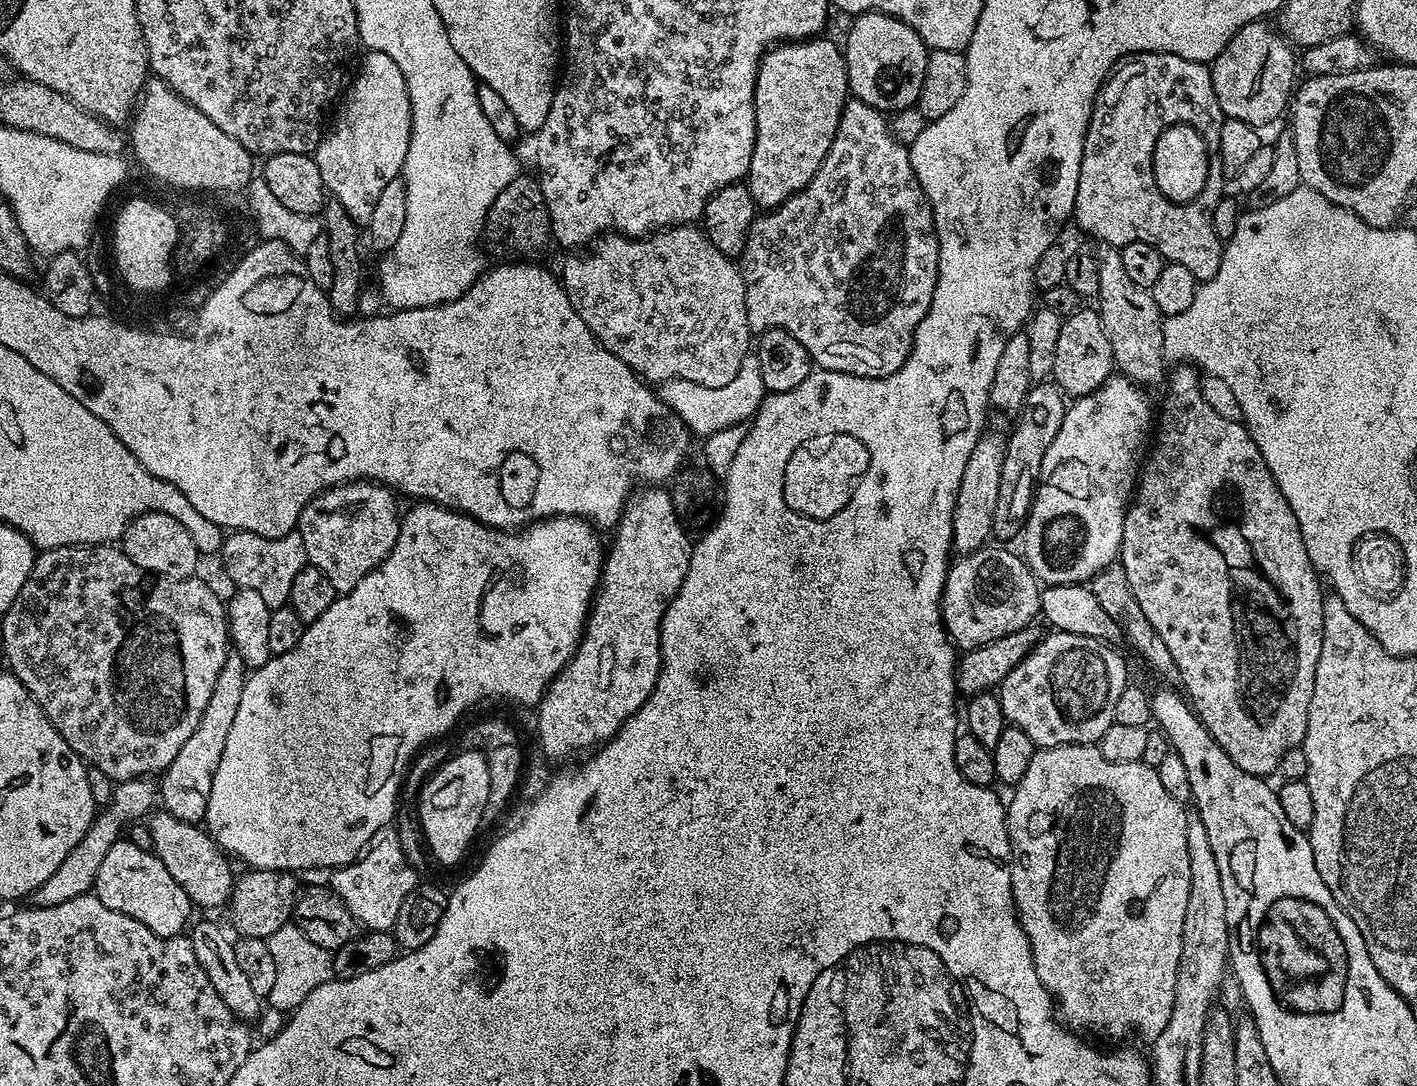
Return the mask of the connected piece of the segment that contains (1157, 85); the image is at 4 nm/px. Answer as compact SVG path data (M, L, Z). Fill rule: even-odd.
M1140 52L1137 56L1127 57L1116 65L1104 81L1092 107L1090 126L1084 135L1074 224L1086 235L1093 236L1093 241L1113 244L1115 248L1121 249L1130 242L1146 242L1159 250L1165 261L1186 266L1186 270L1190 270L1190 274L1194 274L1198 282L1214 278L1214 274L1218 274L1218 266L1224 253L1222 242L1214 234L1212 225L1214 206L1218 206L1218 202L1226 194L1226 173L1222 158L1216 154L1220 151L1220 131L1224 119L1226 117L1221 112L1218 98L1214 94L1212 70L1208 64L1199 64L1165 52ZM1175 124L1193 127L1205 140L1209 153L1212 153L1209 155L1209 170L1202 190L1197 197L1184 202L1171 201L1162 194L1152 169L1155 143L1163 131Z

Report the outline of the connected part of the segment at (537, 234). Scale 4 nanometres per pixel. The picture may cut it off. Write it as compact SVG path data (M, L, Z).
M518 174L506 190L494 198L482 225L482 240L485 245L505 252L508 258L536 258L552 240L552 223L542 194L542 186L535 175Z

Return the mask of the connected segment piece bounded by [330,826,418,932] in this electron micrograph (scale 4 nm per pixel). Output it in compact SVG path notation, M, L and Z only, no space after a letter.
M389 826L378 830L363 855L351 864L343 864L330 872L332 891L342 898L342 902L346 902L346 910L354 914L357 925L373 932L392 932L395 929L398 910L402 910L406 894L410 894L418 883L416 872L404 853L404 844L394 829Z

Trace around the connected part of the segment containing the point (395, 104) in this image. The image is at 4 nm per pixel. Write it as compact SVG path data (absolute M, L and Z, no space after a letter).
M370 50L352 82L341 95L334 122L321 137L313 160L322 176L325 191L342 205L351 220L367 227L375 203L387 183L402 173L409 149L412 111L405 76L388 54Z

